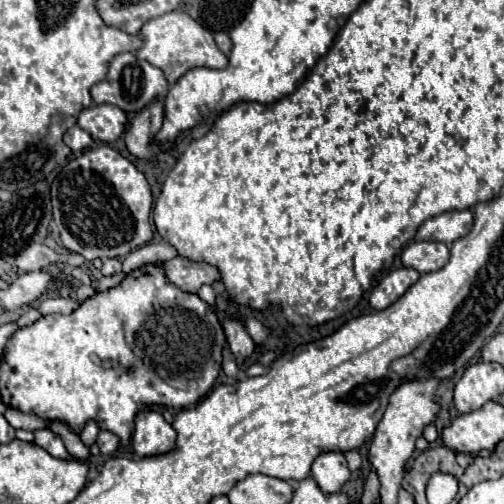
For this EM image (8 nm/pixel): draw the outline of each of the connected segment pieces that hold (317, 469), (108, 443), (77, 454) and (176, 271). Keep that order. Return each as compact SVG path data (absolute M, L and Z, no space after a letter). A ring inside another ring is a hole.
M321 453L313 461L311 477L323 493L337 493L349 481L351 471L347 467L343 453Z
M99 431L97 447L99 447L101 455L113 455L117 451L117 447L119 447L119 439L109 431Z
M53 421L53 423L49 423L49 429L51 429L53 433L57 433L57 435L63 439L67 451L69 451L75 459L85 461L85 459L89 457L89 449L81 443L79 435L75 435L67 425L63 425L63 423L59 423L59 421Z
M173 257L161 263L167 279L187 293L197 293L201 285L219 281L219 271L209 263L193 263L183 257Z

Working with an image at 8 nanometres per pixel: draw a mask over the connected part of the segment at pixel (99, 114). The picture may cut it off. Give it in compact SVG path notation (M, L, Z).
M109 103L91 105L89 109L81 111L77 125L85 129L93 139L113 143L123 135L127 127L127 115Z

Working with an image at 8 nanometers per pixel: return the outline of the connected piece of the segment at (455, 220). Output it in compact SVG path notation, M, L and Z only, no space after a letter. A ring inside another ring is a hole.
M447 211L427 219L415 233L415 241L439 241L451 245L455 239L465 237L473 227L473 215L465 211Z

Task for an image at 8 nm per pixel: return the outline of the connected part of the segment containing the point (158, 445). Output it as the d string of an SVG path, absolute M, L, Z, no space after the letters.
M141 411L131 441L137 457L163 455L175 449L175 431L157 411Z

